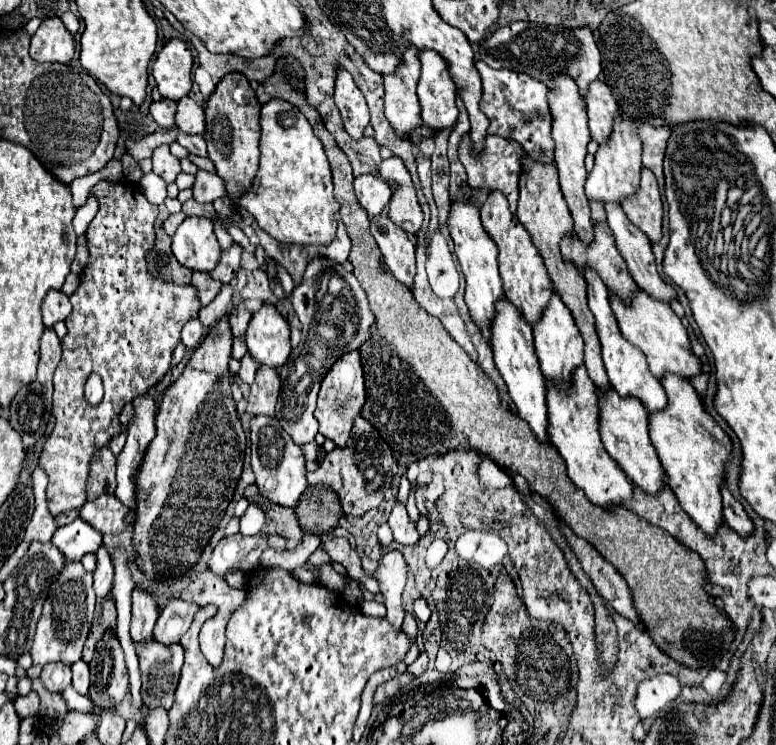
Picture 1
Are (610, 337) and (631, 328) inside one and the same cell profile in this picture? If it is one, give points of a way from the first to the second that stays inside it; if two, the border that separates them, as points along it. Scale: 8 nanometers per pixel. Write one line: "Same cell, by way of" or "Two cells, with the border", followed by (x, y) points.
Two cells, with the border (610, 292), (609, 303), (624, 340), (629, 341), (631, 345), (634, 345), (640, 349), (640, 352), (643, 352), (652, 376), (656, 377)

